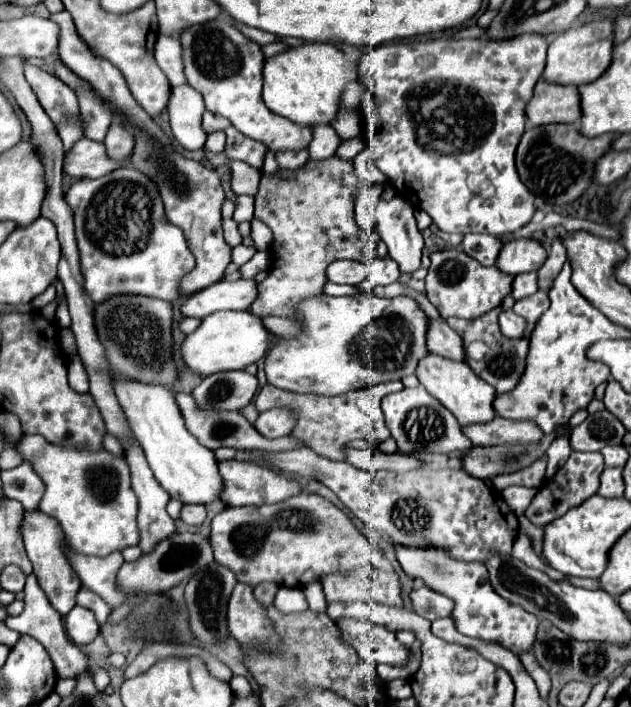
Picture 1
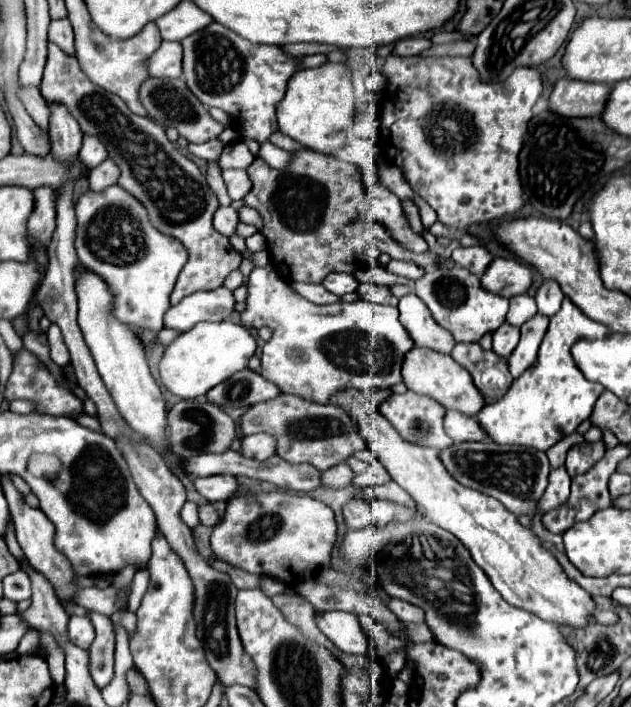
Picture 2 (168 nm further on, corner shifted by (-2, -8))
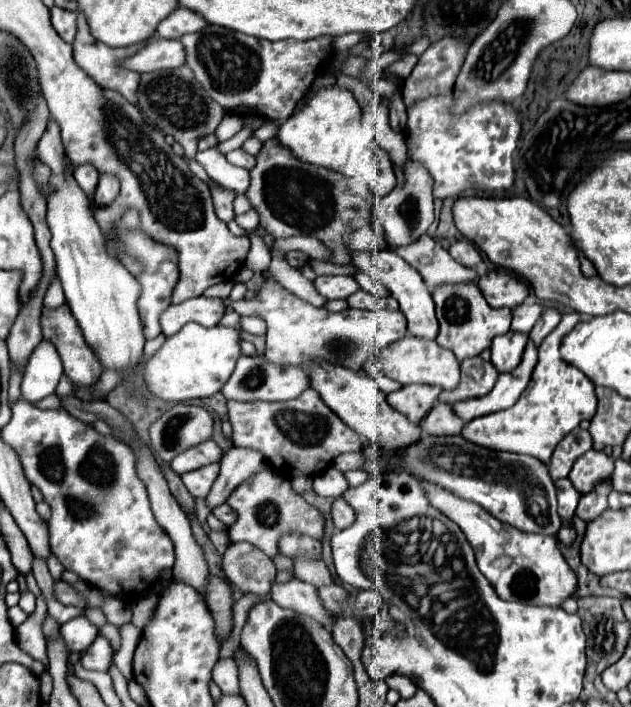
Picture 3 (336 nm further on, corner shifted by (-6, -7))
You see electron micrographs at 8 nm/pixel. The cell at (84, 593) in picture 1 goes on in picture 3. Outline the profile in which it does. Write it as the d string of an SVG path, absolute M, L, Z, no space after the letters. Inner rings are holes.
M98 636L94 640L94 644L82 654L82 666L86 670L98 670L98 672L108 672L110 670L110 664L112 664L112 644L106 636Z

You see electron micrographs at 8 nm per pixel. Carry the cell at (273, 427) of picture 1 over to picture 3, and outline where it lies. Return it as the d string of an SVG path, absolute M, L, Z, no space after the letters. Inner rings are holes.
M232 446L222 462L220 462L220 476L216 478L210 494L206 496L206 504L210 508L220 506L226 502L226 498L246 480L250 480L254 474L268 470L268 462L264 454L258 454L258 450L250 448L238 448Z

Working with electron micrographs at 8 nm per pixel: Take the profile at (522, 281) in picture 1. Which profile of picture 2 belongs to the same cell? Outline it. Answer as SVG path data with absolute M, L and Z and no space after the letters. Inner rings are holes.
M524 293L524 295L516 295L516 297L510 299L510 311L508 311L508 317L506 317L506 321L510 325L520 327L522 323L532 319L534 315L536 315L536 301L534 301L534 297Z

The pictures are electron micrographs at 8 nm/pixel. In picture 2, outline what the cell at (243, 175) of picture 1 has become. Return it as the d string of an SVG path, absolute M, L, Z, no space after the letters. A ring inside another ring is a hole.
M222 169L222 179L226 183L230 199L244 197L252 187L252 183L250 183L250 179L248 179L244 169Z

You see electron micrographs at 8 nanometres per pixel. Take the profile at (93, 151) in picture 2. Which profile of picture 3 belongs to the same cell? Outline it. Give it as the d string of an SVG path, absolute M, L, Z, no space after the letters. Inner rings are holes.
M86 164L86 166L78 166L74 170L74 180L78 182L78 186L86 192L86 194L94 194L94 188L98 184L98 170L94 170L94 166Z

